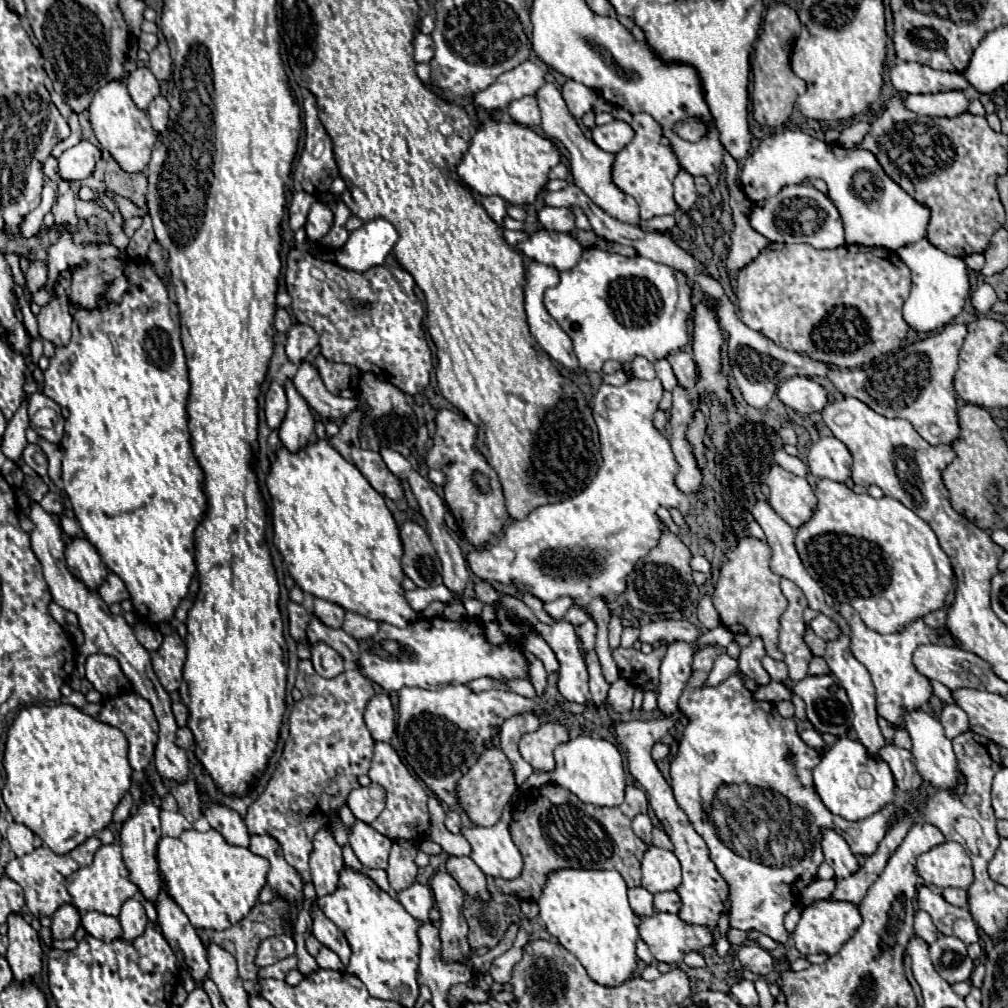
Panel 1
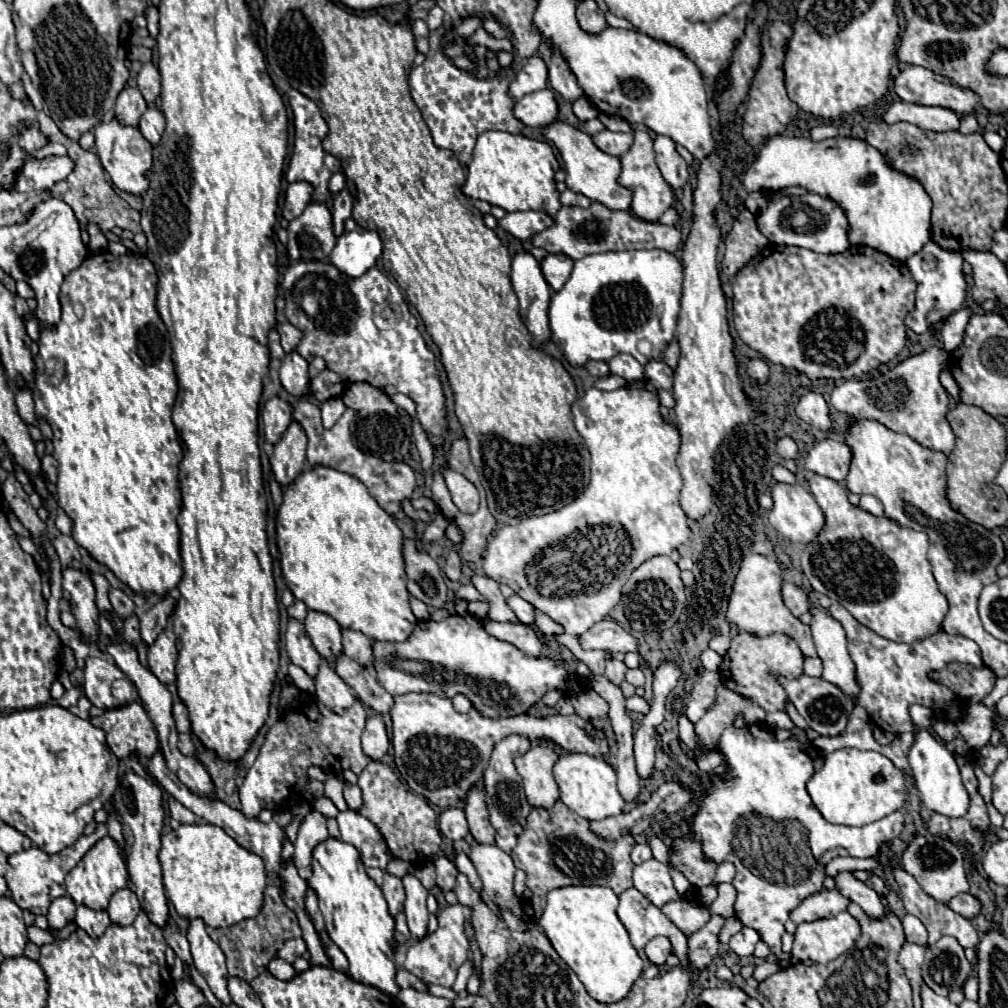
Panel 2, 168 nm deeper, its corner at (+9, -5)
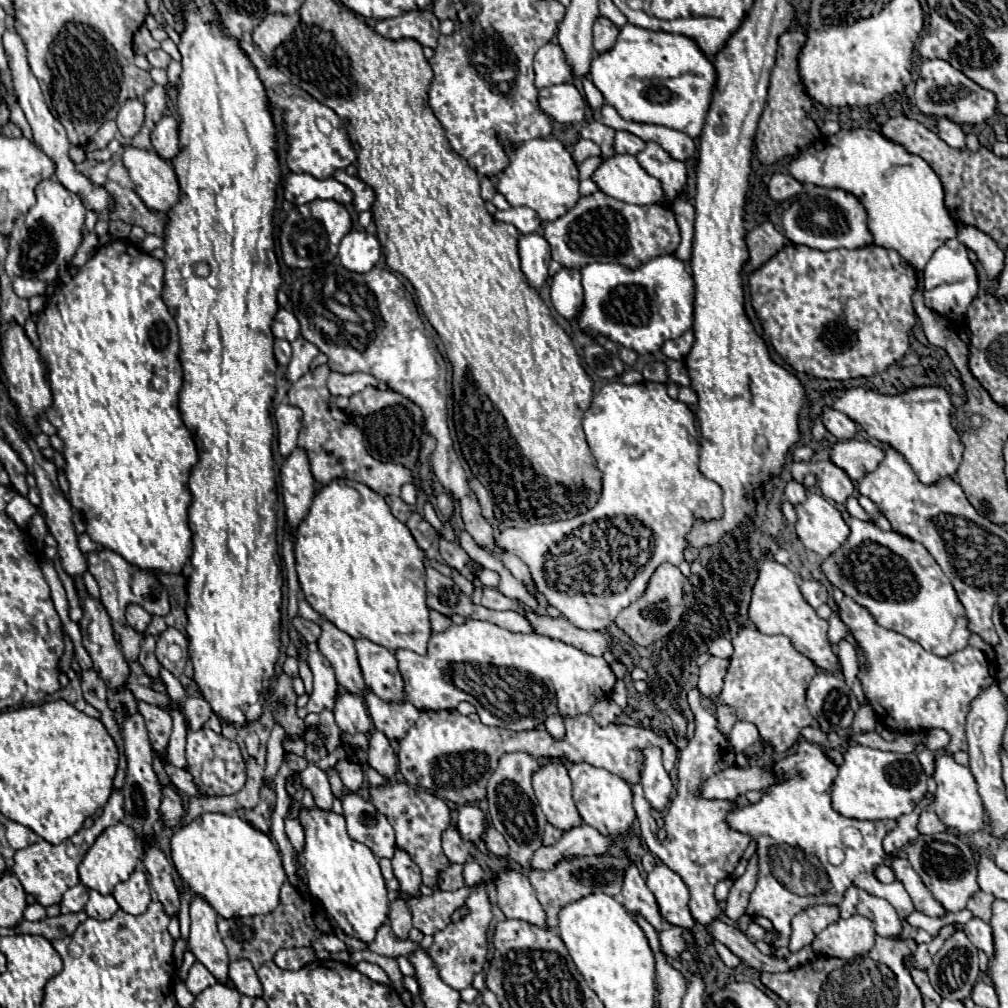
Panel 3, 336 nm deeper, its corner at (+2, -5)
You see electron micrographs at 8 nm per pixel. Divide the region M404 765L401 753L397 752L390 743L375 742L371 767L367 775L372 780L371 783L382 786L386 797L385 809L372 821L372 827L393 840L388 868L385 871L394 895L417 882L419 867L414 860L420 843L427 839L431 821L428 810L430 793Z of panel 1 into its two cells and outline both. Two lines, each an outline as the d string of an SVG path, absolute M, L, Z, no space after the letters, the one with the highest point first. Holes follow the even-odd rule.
M375 742L375 749L368 770L371 783L381 785L385 790L385 809L372 821L372 827L391 840L412 841L419 847L427 839L431 816L428 810L430 793L428 789L408 771L402 755L390 743Z
M393 840L388 868L385 871L387 871L387 879L394 895L417 882L419 867L414 862L417 849L418 846L412 841Z

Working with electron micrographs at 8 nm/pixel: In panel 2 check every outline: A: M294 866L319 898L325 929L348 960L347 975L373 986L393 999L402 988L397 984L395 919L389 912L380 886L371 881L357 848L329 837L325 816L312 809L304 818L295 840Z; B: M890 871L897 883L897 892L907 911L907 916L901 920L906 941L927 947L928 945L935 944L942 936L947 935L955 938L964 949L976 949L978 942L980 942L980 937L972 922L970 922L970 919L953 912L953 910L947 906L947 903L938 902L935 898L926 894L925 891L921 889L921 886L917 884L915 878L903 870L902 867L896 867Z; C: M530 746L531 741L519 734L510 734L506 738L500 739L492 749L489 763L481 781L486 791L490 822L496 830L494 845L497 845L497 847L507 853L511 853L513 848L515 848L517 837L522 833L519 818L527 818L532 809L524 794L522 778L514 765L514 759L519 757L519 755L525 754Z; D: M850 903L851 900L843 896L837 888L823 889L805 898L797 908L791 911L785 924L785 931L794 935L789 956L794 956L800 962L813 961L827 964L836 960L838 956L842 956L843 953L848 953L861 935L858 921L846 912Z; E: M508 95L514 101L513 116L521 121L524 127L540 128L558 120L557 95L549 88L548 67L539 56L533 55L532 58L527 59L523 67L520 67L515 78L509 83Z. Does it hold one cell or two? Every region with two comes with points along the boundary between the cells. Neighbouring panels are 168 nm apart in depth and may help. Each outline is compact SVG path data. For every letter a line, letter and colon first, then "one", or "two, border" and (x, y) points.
A: two, border (329, 837), (322, 841), (312, 852), (312, 873), (308, 883)
B: two, border (907, 913), (912, 913), (923, 924), (927, 930), (928, 944)
C: one
D: two, border (845, 911), (828, 917), (802, 921), (795, 927), (794, 934)
E: two, border (548, 88), (531, 91), (514, 101)

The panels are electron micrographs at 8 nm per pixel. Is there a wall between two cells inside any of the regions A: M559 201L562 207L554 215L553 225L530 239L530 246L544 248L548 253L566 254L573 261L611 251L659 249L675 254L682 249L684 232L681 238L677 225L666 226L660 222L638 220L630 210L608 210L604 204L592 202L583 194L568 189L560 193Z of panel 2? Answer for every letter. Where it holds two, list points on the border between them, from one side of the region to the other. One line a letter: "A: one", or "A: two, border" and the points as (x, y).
A: two, border (592, 202), (589, 207), (585, 208), (562, 206)

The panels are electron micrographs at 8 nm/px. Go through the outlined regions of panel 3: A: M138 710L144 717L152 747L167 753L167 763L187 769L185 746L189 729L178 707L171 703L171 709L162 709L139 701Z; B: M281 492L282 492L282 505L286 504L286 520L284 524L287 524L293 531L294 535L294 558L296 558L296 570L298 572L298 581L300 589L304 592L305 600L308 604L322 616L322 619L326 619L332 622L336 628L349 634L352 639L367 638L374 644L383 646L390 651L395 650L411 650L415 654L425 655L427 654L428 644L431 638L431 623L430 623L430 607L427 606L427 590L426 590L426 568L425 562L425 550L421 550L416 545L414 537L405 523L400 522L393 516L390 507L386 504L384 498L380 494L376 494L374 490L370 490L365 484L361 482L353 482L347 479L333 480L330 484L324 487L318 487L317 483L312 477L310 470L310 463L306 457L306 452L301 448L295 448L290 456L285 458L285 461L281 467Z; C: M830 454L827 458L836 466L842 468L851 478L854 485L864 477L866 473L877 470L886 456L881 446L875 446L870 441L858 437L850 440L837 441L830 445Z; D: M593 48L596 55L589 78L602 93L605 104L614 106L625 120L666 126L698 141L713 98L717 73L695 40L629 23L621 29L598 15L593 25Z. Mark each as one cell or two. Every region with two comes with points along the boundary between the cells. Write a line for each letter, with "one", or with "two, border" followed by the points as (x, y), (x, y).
A: two, border (167, 709), (166, 711), (172, 719), (172, 729), (164, 751)
B: two, border (318, 487), (313, 495), (309, 510), (295, 530)
C: one
D: two, border (620, 28), (612, 47), (596, 54)

